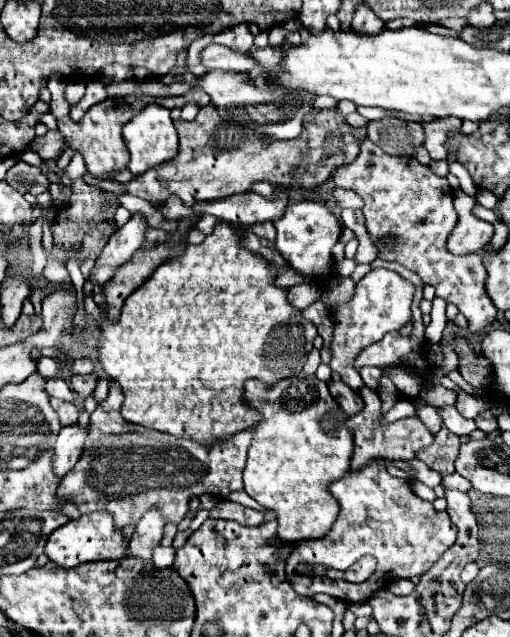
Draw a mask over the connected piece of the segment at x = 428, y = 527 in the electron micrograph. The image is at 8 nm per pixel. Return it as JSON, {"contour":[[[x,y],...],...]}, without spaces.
{"contour":[[[374,460],[368,466],[364,466],[362,470],[350,472],[344,478],[332,482],[330,484],[330,494],[340,504],[340,516],[338,516],[336,524],[322,538],[308,540],[308,542],[298,542],[292,550],[292,554],[288,556],[286,570],[288,570],[288,576],[292,576],[292,572],[296,570],[296,566],[300,562],[312,564],[312,566],[330,566],[330,568],[346,570],[348,566],[352,566],[362,556],[372,554],[378,560],[374,578],[370,578],[362,584],[350,584],[348,590],[340,588],[340,592],[338,592],[338,584],[336,584],[336,598],[348,600],[352,604],[364,604],[376,590],[380,590],[380,586],[384,586],[386,580],[390,580],[390,578],[414,578],[414,576],[422,576],[424,572],[428,572],[432,568],[432,564],[436,562],[436,558],[456,542],[456,526],[450,522],[448,512],[436,512],[430,502],[420,500],[410,490],[408,480],[400,480],[400,478],[390,476],[384,460]]]}

